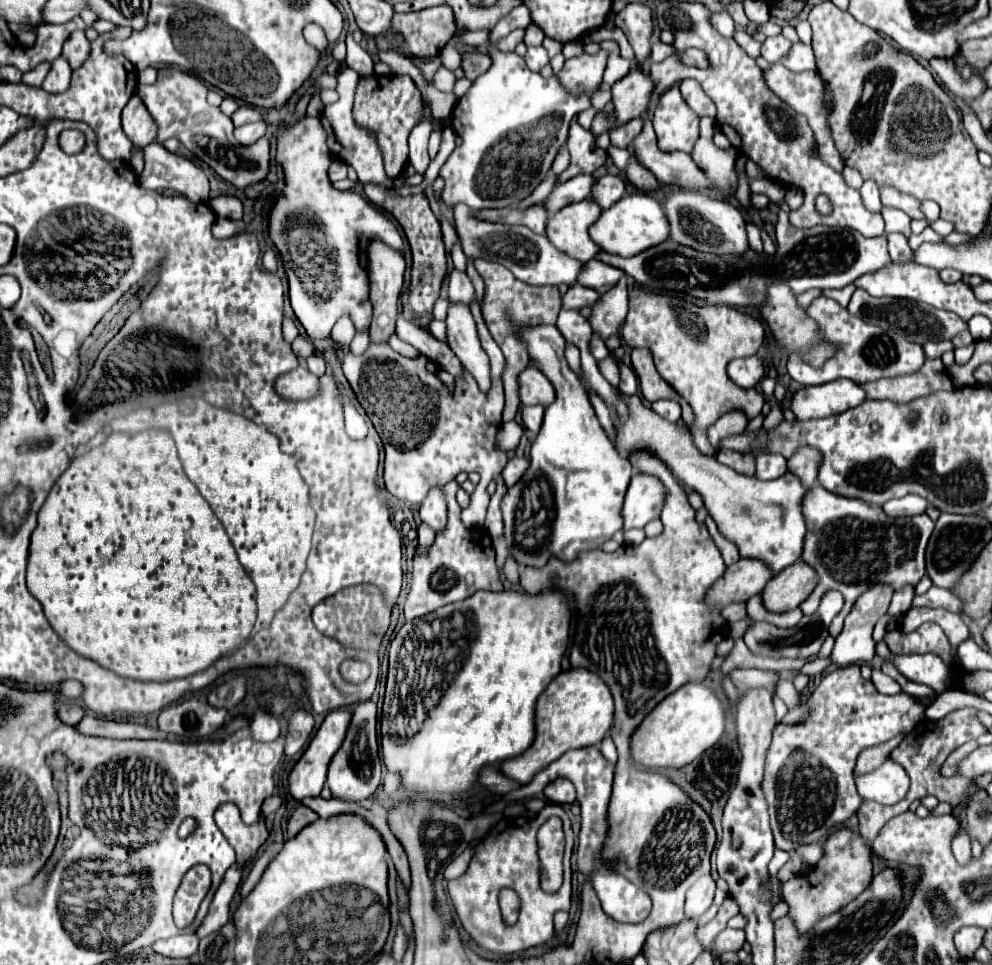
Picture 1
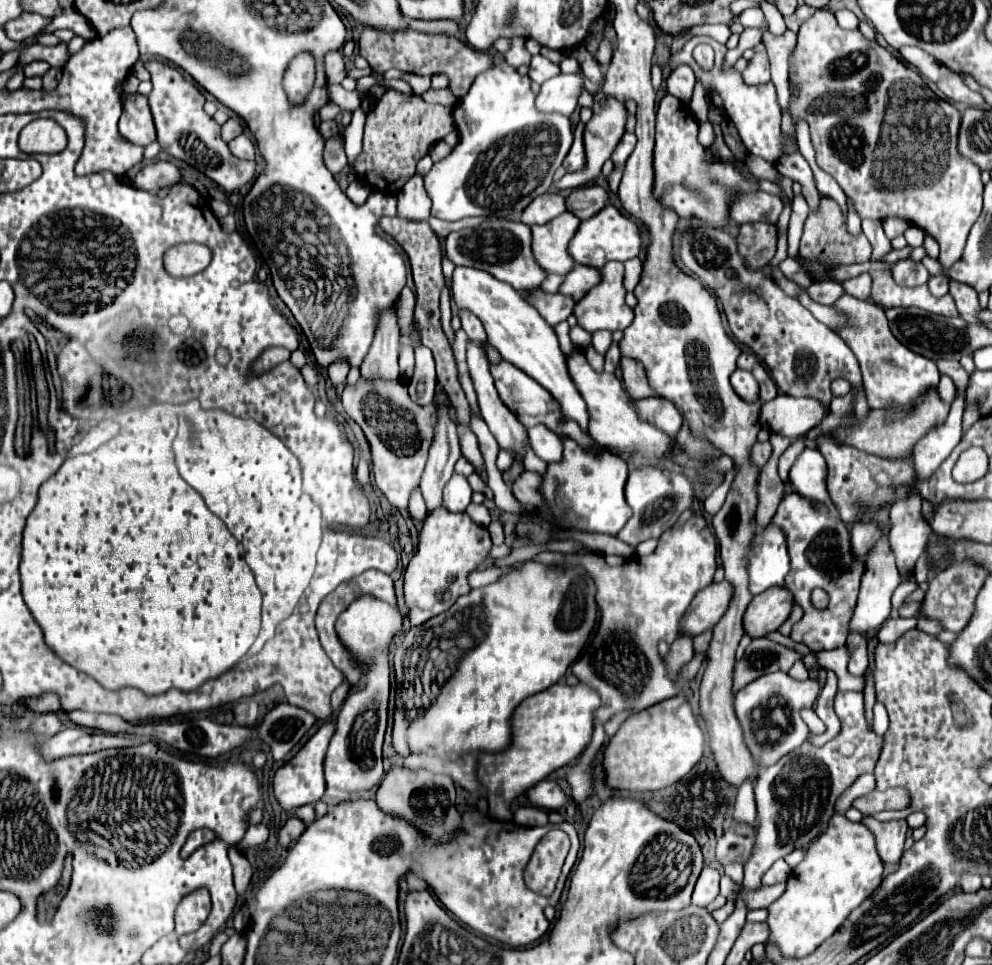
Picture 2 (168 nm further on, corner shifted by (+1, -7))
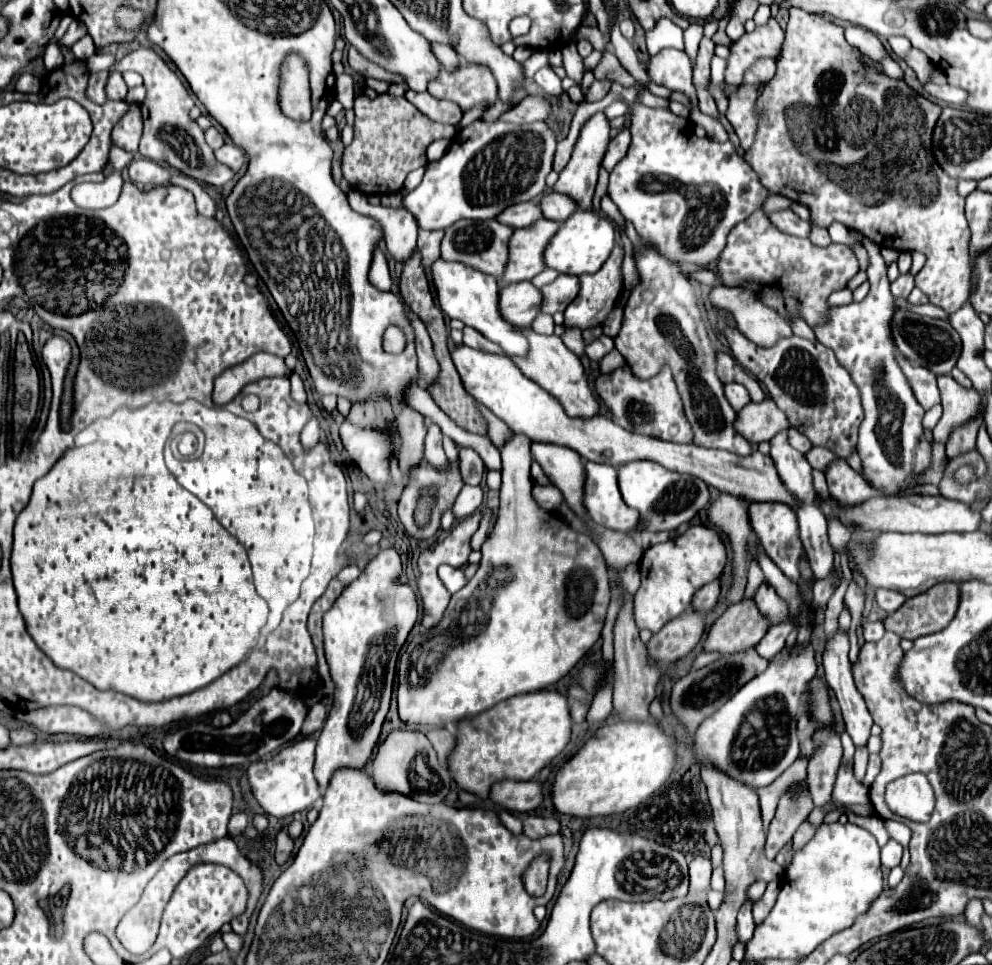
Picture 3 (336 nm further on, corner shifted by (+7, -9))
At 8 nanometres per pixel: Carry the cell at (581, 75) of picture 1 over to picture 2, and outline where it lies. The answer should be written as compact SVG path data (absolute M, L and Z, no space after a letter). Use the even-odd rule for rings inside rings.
M559 74L545 84L535 98L535 108L539 112L559 112L571 116L577 108L577 98L583 86L583 76L579 74Z

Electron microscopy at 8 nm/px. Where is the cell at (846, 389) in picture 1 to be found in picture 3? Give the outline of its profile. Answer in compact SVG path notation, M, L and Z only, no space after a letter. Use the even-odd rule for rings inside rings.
M769 398L759 404L749 402L743 410L737 412L735 430L747 438L749 442L763 442L771 440L777 432L789 428L789 418L783 410L777 408L777 404Z

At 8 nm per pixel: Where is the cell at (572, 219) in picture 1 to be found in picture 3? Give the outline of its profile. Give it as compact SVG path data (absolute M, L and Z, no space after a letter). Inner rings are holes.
M541 218L535 224L515 230L509 240L509 264L503 274L503 282L523 282L533 280L537 274L541 274L545 266L545 246L557 234L559 222Z

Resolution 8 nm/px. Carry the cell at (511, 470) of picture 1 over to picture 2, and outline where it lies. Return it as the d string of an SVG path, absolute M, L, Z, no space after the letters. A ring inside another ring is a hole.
M521 470L521 474L513 480L513 494L515 498L519 498L523 504L531 504L531 506L543 506L543 494L539 492L543 478L537 472L531 470Z

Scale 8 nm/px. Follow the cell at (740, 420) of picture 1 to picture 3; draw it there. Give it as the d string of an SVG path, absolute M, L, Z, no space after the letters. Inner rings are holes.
M611 350L601 362L599 362L599 368L603 374L611 374L615 372L617 368L623 368L625 366L625 358L617 352L617 350Z

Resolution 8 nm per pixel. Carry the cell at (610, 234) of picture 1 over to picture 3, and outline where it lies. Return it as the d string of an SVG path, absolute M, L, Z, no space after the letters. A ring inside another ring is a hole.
M577 210L571 218L567 218L561 224L559 232L551 238L549 246L545 248L545 264L561 274L575 276L593 274L611 256L613 246L615 246L615 224L607 216L595 214L593 210Z

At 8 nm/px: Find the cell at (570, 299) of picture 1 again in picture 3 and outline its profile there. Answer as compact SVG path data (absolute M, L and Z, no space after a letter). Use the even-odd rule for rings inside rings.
M531 282L507 284L499 294L499 308L507 322L531 328L537 314L541 314L543 294Z

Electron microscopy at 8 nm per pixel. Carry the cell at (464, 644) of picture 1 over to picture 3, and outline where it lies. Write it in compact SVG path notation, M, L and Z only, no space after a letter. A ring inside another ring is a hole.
M513 432L509 440L501 446L501 460L503 460L503 482L501 482L501 508L499 508L499 516L495 520L495 526L487 538L487 542L481 548L481 566L477 570L477 574L471 578L469 586L463 586L463 590L459 590L457 594L451 596L451 602L443 614L443 620L429 628L429 630L421 630L419 634L413 636L411 642L407 642L401 650L397 668L399 668L399 690L397 690L397 702L399 702L399 718L403 724L411 724L411 726L427 726L427 728L455 728L457 722L465 720L465 718L473 718L489 708L493 708L495 704L517 696L517 694L525 694L525 692L537 692L543 690L555 682L559 682L581 658L583 654L587 654L593 644L599 640L601 636L601 628L603 628L603 620L605 620L605 610L609 604L609 582L607 582L607 564L605 558L601 556L599 546L587 536L587 534L579 534L575 530L571 530L555 512L545 512L541 510L533 498L531 498L531 452L529 452L531 440Z

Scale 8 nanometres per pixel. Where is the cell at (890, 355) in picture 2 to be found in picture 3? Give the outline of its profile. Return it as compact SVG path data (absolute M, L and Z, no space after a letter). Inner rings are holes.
M895 352L897 364L901 366L905 378L909 380L909 386L917 398L917 402L923 406L923 410L929 410L939 402L939 390L935 382L935 374L931 370L925 370L923 366L913 366L901 352Z

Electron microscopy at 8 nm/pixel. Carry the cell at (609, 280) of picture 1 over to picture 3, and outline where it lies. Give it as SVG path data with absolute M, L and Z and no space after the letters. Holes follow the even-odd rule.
M559 274L557 280L547 284L547 286L543 286L541 292L543 292L543 298L545 298L545 304L543 304L543 312L545 314L565 312L565 308L579 294L579 278L577 276Z

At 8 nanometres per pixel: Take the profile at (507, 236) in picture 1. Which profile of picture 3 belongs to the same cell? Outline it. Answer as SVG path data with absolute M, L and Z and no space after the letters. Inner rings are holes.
M461 220L445 230L445 238L441 242L441 258L447 262L461 262L479 270L483 274L501 278L509 260L509 238L513 236L513 228L495 220Z

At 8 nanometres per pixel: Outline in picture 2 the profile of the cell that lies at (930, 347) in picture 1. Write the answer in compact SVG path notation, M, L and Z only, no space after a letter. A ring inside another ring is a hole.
M939 360L939 362L937 362L937 368L939 368L941 374L949 376L949 378L955 382L957 392L965 392L965 390L967 390L969 374L961 368L959 362L955 362L955 360Z

